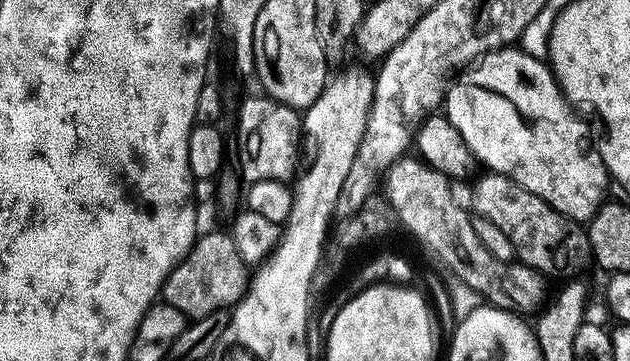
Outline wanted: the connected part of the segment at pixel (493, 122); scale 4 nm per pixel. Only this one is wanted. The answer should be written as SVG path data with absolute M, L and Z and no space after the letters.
M510 46L508 48L499 48L495 52L485 53L472 67L462 71L460 76L461 80L454 79L452 83L448 85L443 101L443 112L455 126L455 130L459 130L461 137L467 142L469 151L473 153L474 157L476 157L478 161L483 160L489 166L488 171L490 173L498 176L508 176L518 188L522 188L531 194L535 194L539 198L543 198L552 208L559 210L559 214L563 214L567 218L578 222L588 222L592 220L593 215L599 211L602 204L606 203L607 196L605 196L605 191L608 190L609 184L611 185L611 177L605 168L605 163L603 162L600 151L593 149L592 152L587 145L581 144L580 118L582 119L582 117L567 103L565 95L561 93L561 88L557 85L557 80L554 79L548 63L546 63L544 59L522 52L520 47Z

